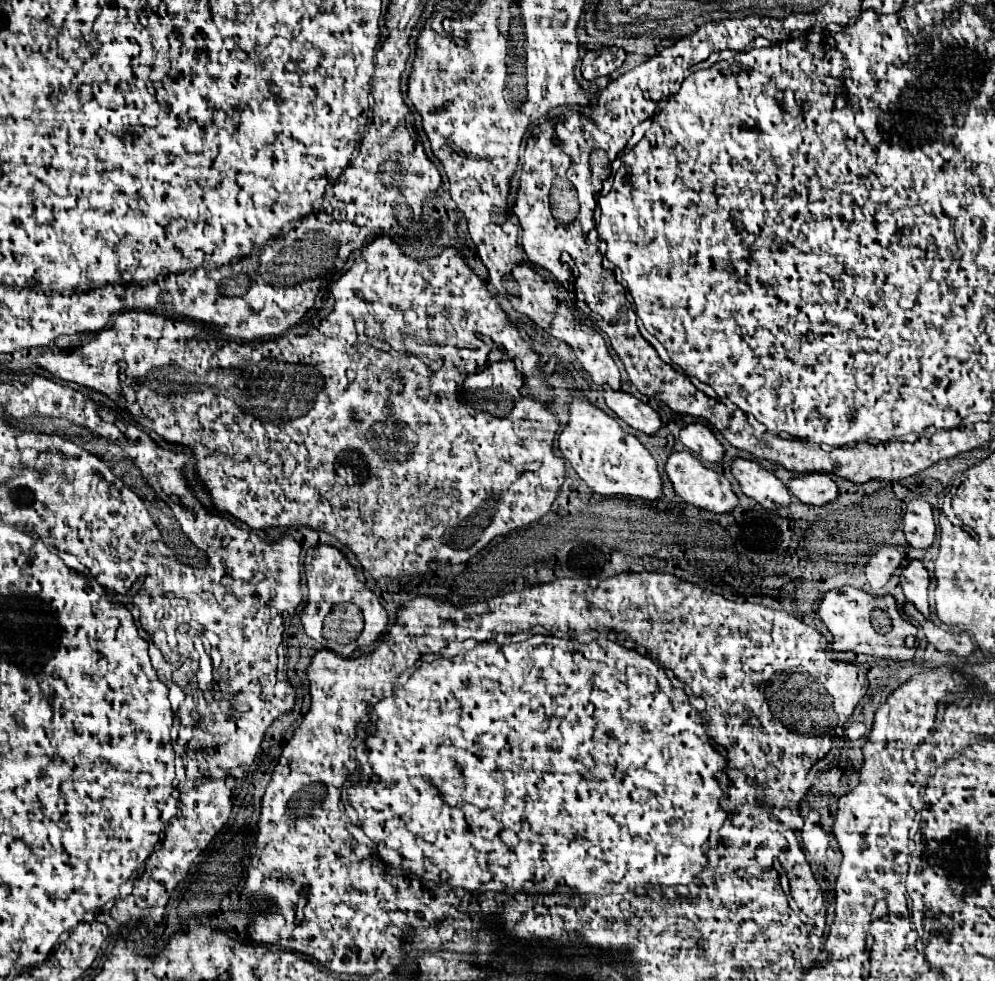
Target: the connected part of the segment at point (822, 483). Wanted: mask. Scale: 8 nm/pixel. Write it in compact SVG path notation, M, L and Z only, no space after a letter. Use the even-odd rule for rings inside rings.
M806 474L790 482L790 492L804 504L824 506L838 498L838 486L828 474Z

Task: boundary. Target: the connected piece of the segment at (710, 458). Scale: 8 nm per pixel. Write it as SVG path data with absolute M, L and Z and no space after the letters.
M688 424L680 430L680 442L710 464L718 464L724 456L722 444L716 440L712 430L704 424Z

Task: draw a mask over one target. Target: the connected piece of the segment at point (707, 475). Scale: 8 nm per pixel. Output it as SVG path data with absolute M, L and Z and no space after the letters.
M674 452L666 462L666 474L674 486L674 492L688 504L714 514L728 514L734 512L738 506L738 498L732 490L730 480L724 474L718 474L716 470L710 470L702 466L690 452Z

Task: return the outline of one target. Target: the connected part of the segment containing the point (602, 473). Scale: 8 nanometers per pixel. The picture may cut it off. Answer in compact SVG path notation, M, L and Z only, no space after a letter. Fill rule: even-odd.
M570 390L574 402L570 404L570 422L558 436L558 448L564 460L576 470L578 478L588 484L600 496L630 496L648 502L658 502L662 494L662 478L656 468L656 460L634 438L626 434L614 418L592 406L578 390Z

